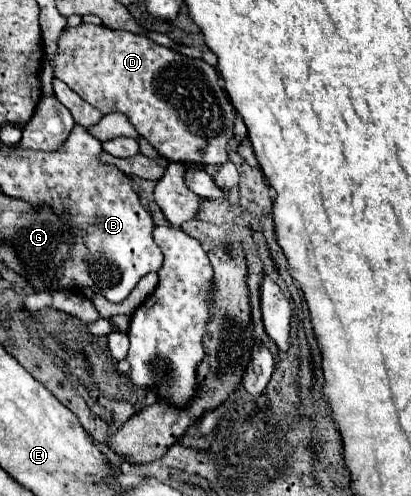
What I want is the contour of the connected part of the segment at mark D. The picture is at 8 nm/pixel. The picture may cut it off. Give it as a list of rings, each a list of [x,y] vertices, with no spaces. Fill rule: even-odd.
[[[81,23],[77,27],[65,27],[61,31],[53,71],[57,79],[67,83],[81,99],[97,107],[103,115],[113,111],[127,115],[139,135],[145,137],[169,161],[201,165],[217,165],[229,161],[227,143],[233,137],[235,109],[227,99],[217,69],[207,65],[203,59],[185,57],[173,49],[153,43],[145,35]]]

